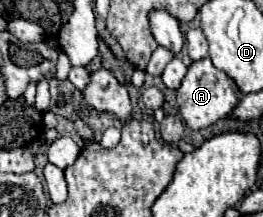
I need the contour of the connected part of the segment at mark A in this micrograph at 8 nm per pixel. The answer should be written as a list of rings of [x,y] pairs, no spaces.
[[[209,57],[201,59],[201,61],[193,61],[189,65],[189,71],[187,71],[181,87],[177,89],[179,113],[185,119],[187,127],[191,127],[193,131],[205,129],[205,127],[217,123],[219,119],[227,117],[237,107],[237,103],[239,103],[239,99],[237,99],[233,81],[223,71],[215,69]]]

